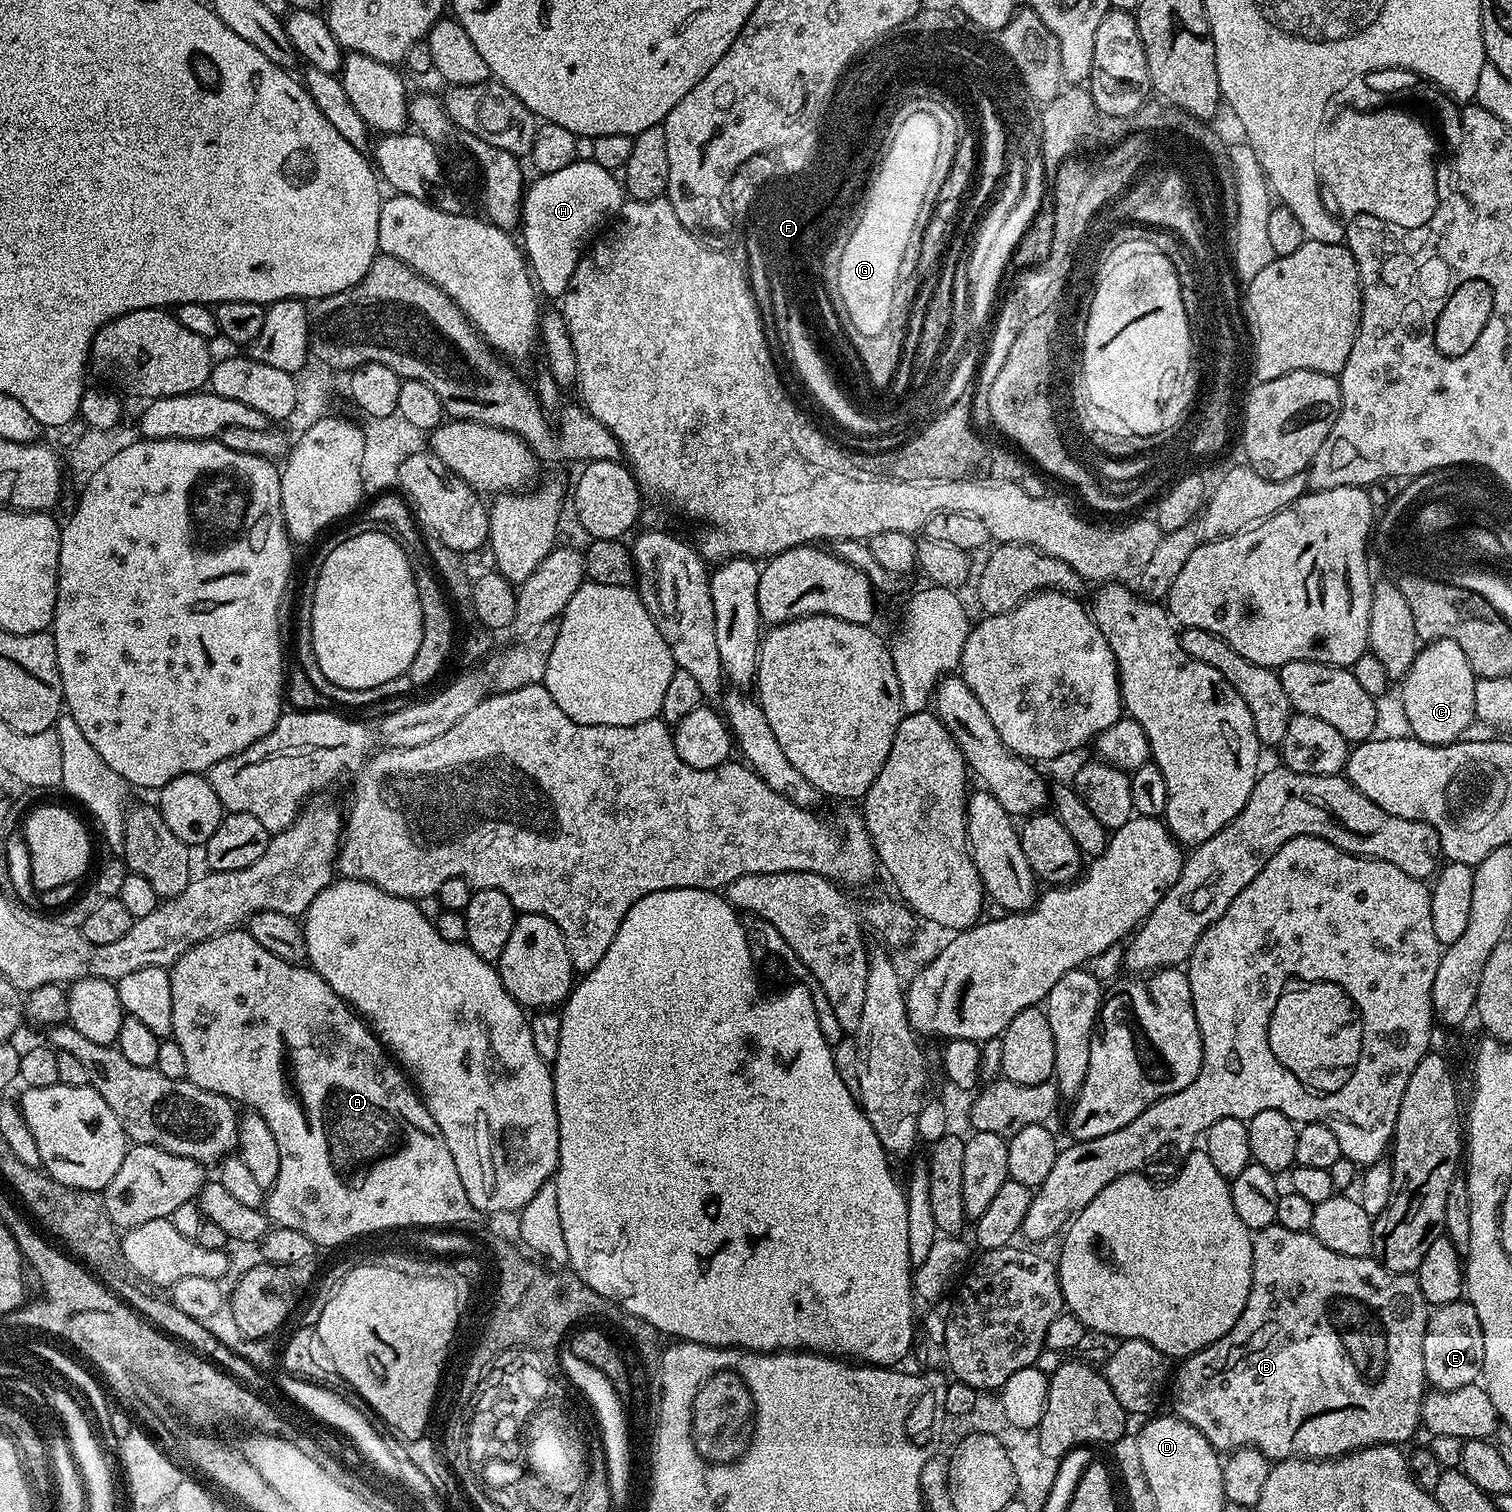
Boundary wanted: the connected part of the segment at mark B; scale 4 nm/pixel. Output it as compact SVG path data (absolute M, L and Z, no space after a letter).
M1275 1223L1265 1228L1259 1229L1252 1238L1252 1285L1250 1286L1250 1294L1246 1298L1246 1306L1242 1310L1242 1314L1238 1318L1238 1322L1234 1322L1232 1329L1224 1335L1218 1342L1214 1342L1209 1348L1203 1348L1202 1351L1194 1353L1192 1356L1183 1357L1180 1369L1178 1367L1174 1372L1174 1382L1171 1385L1172 1404L1175 1415L1180 1419L1190 1422L1190 1426L1195 1428L1212 1443L1221 1453L1227 1454L1237 1448L1257 1448L1263 1456L1267 1456L1269 1461L1290 1460L1293 1458L1307 1458L1310 1460L1334 1460L1337 1456L1347 1456L1350 1452L1357 1452L1360 1448L1369 1448L1372 1444L1395 1444L1404 1446L1404 1443L1415 1434L1421 1431L1422 1421L1420 1418L1420 1405L1424 1402L1426 1395L1426 1381L1424 1378L1424 1359L1422 1358L1422 1338L1426 1334L1426 1326L1428 1325L1428 1313L1430 1306L1426 1302L1426 1298L1420 1289L1420 1283L1416 1281L1415 1275L1407 1272L1391 1272L1380 1265L1379 1260L1366 1256L1347 1256L1346 1254L1334 1254L1334 1250L1326 1250L1326 1246L1322 1246L1322 1242L1318 1242L1318 1238L1313 1236L1311 1231L1299 1232L1298 1230L1286 1230L1286 1226Z

